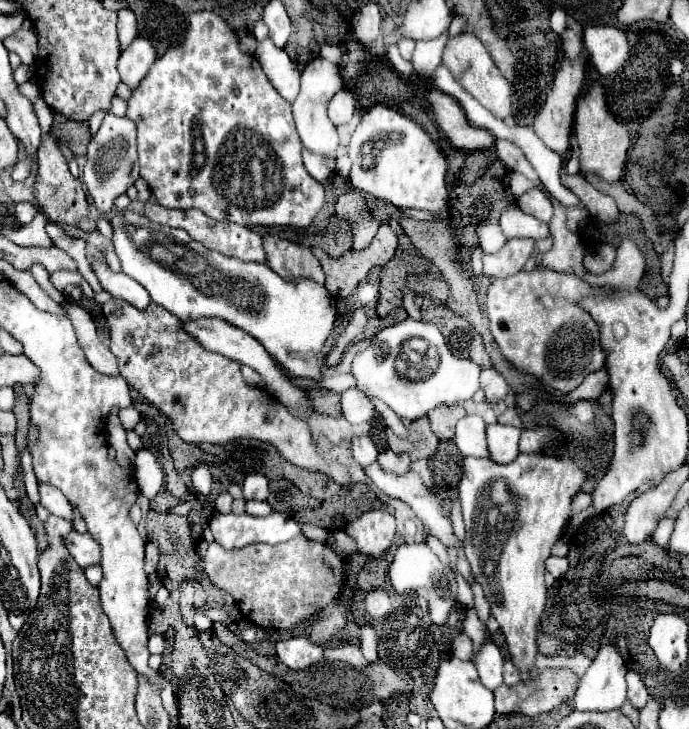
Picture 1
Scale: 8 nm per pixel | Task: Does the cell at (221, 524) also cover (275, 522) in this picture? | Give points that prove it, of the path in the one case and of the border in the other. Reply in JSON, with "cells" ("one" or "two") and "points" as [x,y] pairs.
{"cells":"one","points":[[248,522]]}

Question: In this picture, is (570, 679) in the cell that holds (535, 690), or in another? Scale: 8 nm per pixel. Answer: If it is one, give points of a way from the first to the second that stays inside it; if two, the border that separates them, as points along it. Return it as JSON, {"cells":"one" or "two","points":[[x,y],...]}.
{"cells":"one","points":[[558,694]]}

